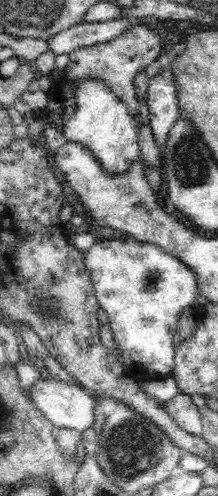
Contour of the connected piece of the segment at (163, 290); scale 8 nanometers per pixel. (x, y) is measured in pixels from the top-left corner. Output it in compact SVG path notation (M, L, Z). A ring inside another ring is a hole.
M104 239L97 241L85 253L84 264L90 274L92 287L96 290L96 300L108 314L108 326L114 334L114 340L122 353L124 372L136 381L162 379L172 372L175 366L176 347L172 338L178 328L178 320L184 308L195 307L194 300L202 296L197 289L197 275L174 255L167 254L157 245L131 241Z

